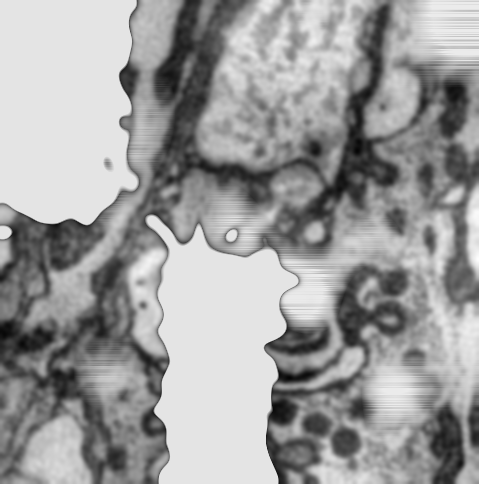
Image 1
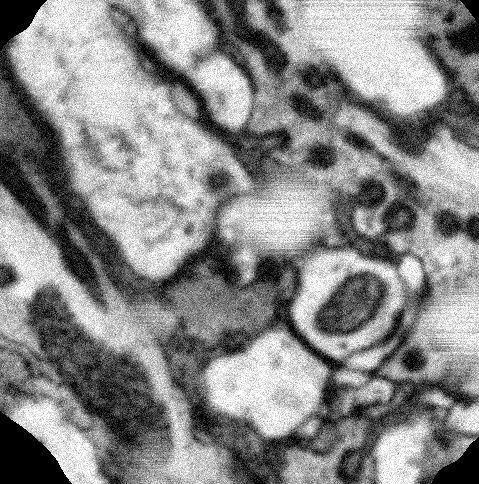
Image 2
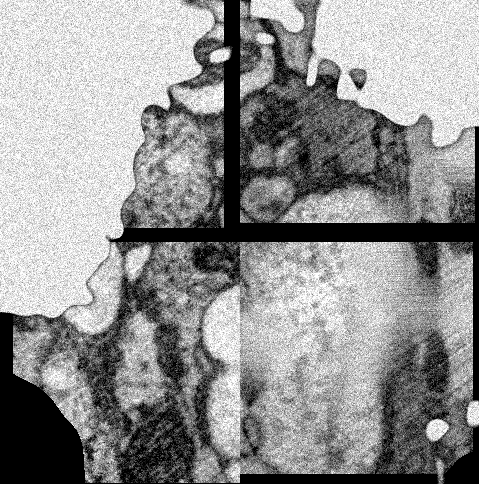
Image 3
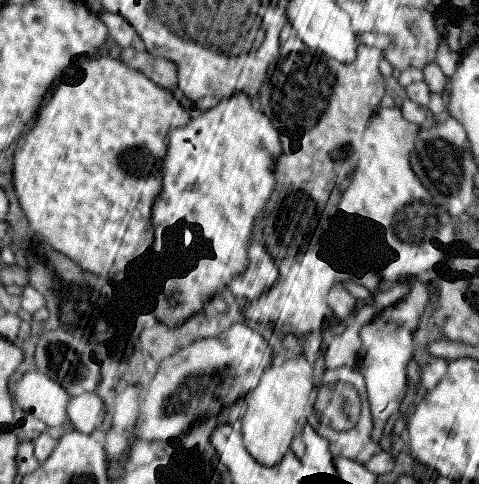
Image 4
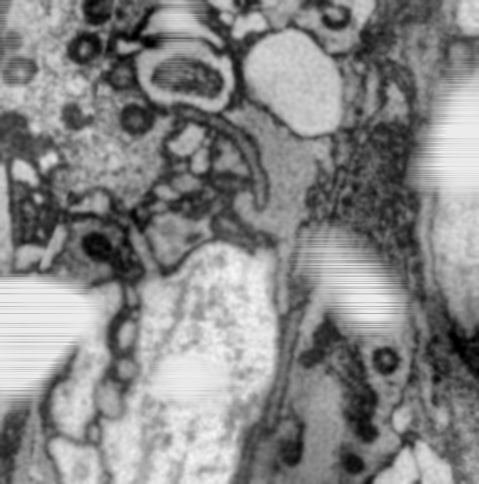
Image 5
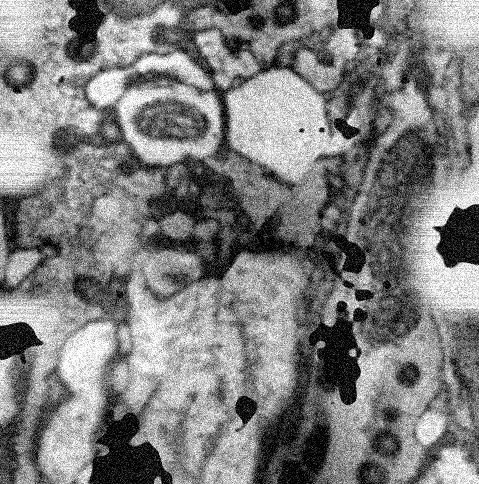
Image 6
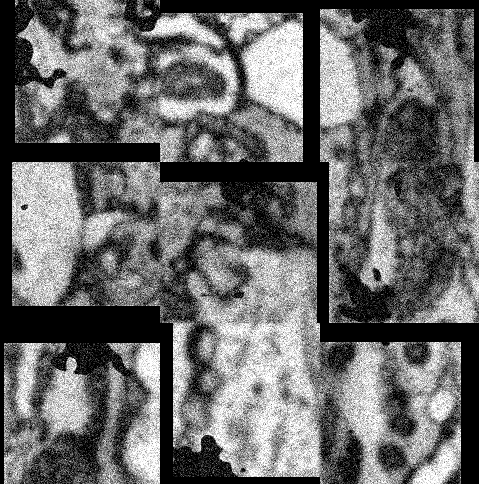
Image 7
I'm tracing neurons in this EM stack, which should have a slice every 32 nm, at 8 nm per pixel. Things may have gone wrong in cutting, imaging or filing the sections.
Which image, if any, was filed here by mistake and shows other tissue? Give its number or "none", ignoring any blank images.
4

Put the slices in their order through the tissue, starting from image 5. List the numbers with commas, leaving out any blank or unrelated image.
5, 7, 6, 3, 1, 2

